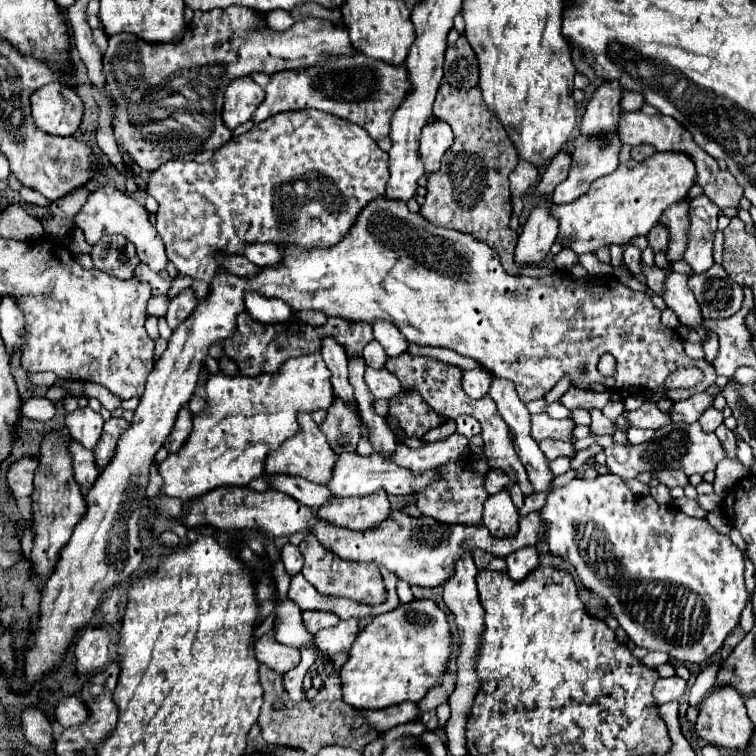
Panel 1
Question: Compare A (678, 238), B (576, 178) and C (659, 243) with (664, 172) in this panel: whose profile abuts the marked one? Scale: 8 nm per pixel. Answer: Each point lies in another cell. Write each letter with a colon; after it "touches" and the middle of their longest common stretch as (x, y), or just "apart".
A: touches (669, 206)
B: touches (588, 189)
C: touches (651, 228)

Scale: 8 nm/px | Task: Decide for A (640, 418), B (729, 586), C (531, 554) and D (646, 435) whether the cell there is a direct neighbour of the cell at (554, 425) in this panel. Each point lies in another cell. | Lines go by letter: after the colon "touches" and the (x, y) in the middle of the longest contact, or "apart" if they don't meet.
A: apart
B: touches (529, 431)
C: apart
D: apart

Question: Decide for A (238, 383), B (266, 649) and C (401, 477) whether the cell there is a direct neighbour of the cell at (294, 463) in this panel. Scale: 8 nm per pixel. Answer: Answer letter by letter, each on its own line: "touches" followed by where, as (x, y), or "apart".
A: touches (285, 440)
B: apart
C: touches (332, 470)

